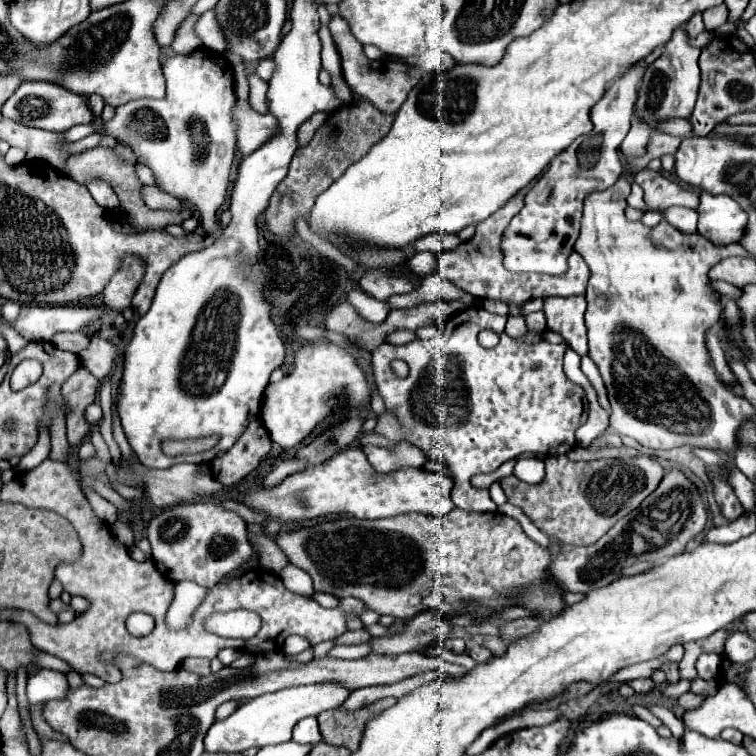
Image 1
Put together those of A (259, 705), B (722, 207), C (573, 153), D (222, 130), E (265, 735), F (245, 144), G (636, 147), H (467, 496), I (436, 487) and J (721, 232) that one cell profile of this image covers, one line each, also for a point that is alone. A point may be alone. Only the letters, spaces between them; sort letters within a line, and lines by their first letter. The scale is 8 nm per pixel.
A E
B J
C
D
F
G
H
I

